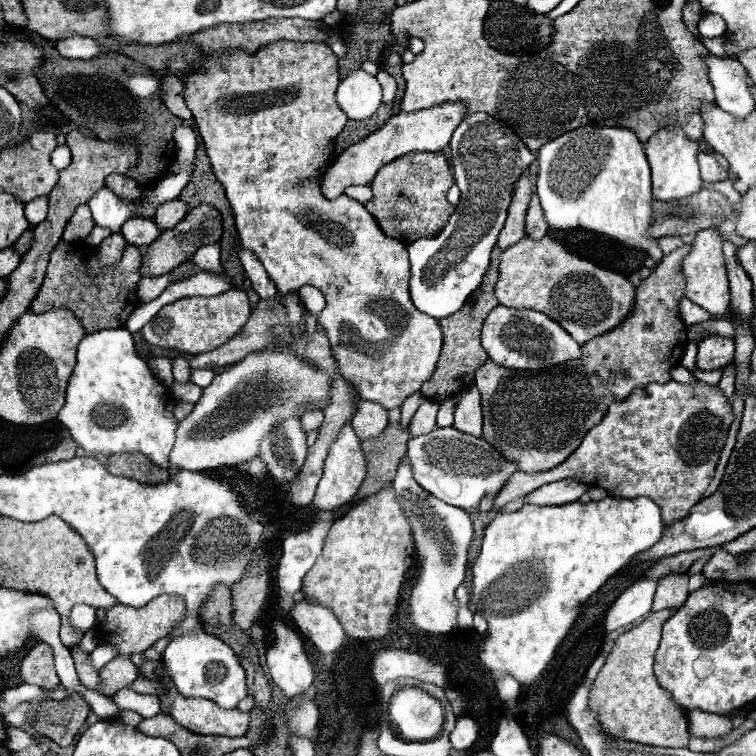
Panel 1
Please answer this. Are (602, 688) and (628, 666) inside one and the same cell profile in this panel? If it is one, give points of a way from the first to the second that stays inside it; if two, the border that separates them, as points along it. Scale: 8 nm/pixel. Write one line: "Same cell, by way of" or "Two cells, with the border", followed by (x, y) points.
Same cell, by way of (617, 674)

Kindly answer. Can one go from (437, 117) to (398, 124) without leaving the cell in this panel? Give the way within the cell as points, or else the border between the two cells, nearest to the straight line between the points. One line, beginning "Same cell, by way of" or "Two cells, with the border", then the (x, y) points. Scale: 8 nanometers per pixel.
Same cell, by way of (417, 119)

